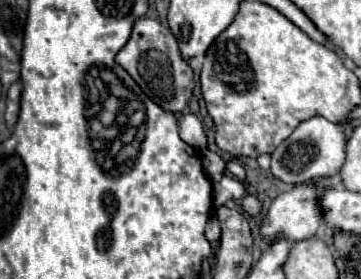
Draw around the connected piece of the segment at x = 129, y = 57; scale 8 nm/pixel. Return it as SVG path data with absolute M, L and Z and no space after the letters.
M147 17L137 19L133 23L129 41L117 53L115 61L137 81L137 85L145 91L145 95L151 97L163 109L179 113L187 107L193 95L193 69L181 57L173 33L167 27L163 27L159 21Z

